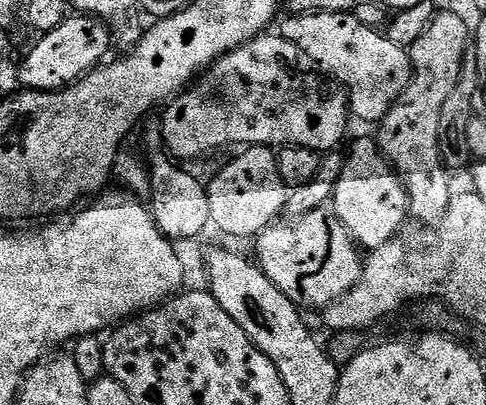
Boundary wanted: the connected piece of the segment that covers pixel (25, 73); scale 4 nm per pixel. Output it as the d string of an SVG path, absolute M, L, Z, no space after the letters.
M67 16L52 31L40 33L35 38L35 47L24 56L23 63L19 66L20 87L43 90L46 94L52 94L55 90L65 90L74 82L82 80L108 57L111 30L107 26L110 25L94 16L74 17Z

